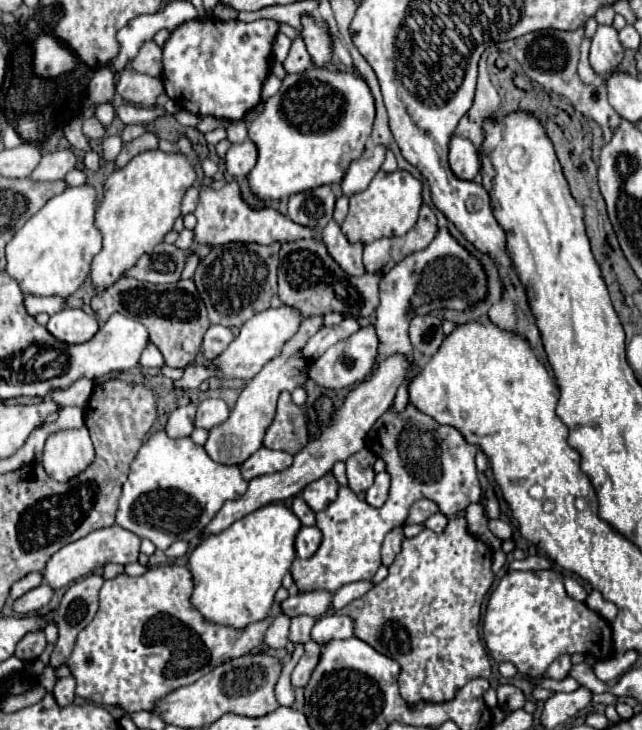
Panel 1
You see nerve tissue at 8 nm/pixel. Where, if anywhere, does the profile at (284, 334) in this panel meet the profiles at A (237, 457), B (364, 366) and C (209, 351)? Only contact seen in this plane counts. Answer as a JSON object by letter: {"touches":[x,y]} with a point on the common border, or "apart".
{"A":{"touches":[275,355]},"B":"apart","C":{"touches":[223,349]}}

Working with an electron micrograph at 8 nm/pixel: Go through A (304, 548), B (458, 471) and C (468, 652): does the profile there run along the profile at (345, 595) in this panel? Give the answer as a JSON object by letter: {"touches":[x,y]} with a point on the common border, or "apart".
{"A":"apart","B":{"touches":[350,582]},"C":{"touches":[356,598]}}

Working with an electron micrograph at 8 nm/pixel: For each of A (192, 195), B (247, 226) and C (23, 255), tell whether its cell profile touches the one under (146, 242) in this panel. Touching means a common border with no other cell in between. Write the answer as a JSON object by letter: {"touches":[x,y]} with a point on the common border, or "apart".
{"A":{"touches":[184,196]},"B":{"touches":[195,172]},"C":{"touches":[101,238]}}

